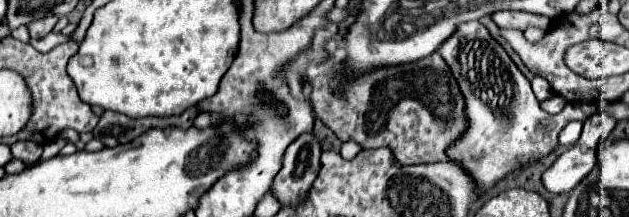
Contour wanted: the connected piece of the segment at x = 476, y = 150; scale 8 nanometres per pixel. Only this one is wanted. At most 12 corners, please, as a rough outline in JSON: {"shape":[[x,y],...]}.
{"shape":[[479,22],[439,54],[465,132],[445,148],[481,194],[551,154],[591,102],[541,110],[531,82]]}

